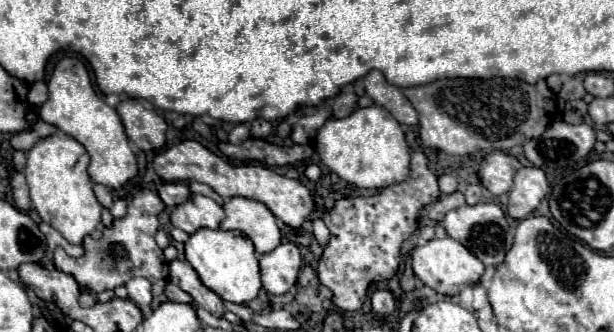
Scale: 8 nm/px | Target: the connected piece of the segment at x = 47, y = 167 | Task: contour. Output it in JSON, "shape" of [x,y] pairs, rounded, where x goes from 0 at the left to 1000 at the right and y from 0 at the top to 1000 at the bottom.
{"shape":[[[86,404],[64,422],[44,464],[41,536],[50,572],[50,608],[70,669],[96,693],[116,735],[132,741],[135,717],[145,711],[164,675],[168,620],[151,584],[151,554],[142,524],[145,464],[142,452],[109,404]]]}

